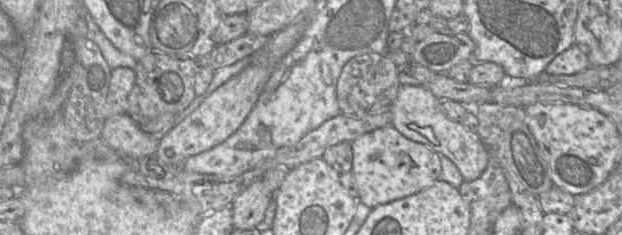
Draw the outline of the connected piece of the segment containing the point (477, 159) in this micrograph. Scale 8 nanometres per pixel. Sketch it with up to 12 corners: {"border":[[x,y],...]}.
{"border":[[401,85],[391,125],[449,158],[465,182],[487,168],[477,132],[427,87]]}

